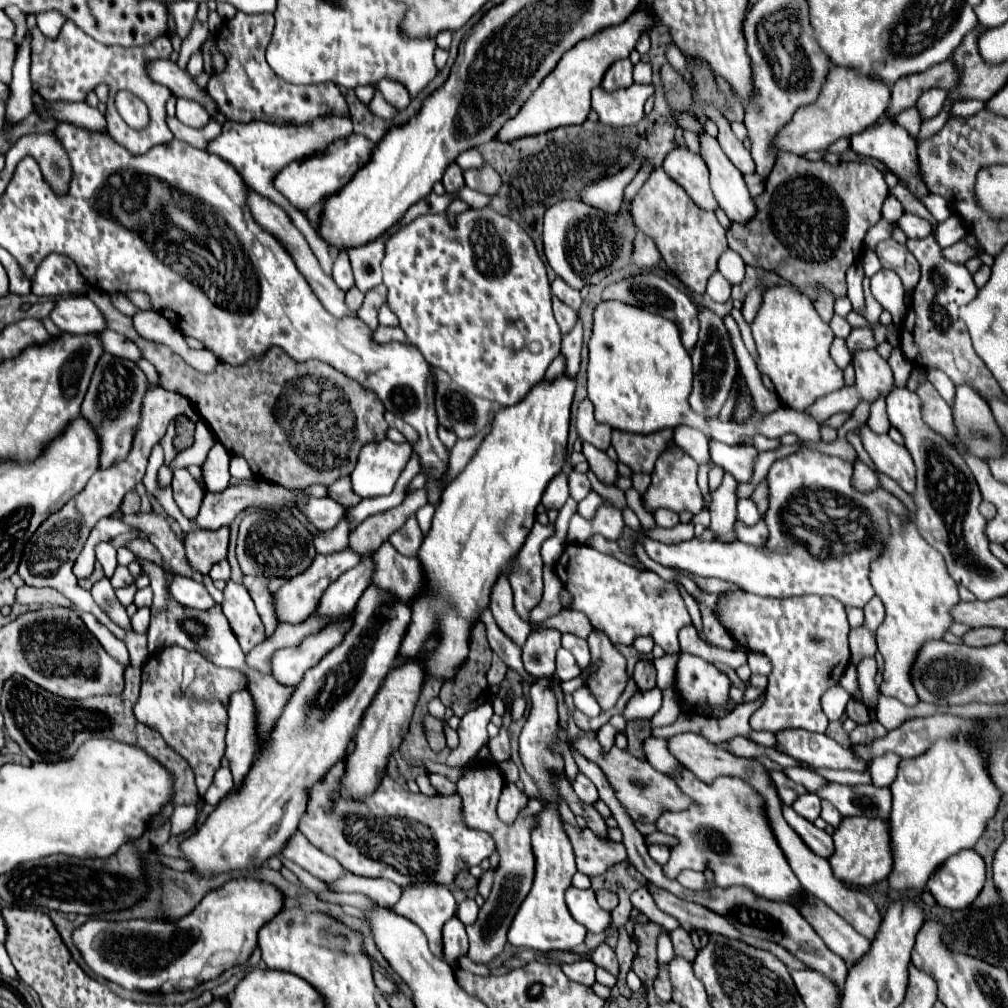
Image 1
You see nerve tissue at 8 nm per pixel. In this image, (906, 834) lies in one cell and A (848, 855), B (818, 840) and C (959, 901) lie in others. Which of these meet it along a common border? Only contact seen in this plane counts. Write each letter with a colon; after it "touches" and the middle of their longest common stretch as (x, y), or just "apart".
A: touches (889, 849)
B: apart
C: touches (944, 861)

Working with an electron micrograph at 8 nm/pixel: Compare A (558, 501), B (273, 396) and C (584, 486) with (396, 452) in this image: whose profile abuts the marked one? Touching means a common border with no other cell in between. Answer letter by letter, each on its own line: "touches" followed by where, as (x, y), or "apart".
A: apart
B: touches (361, 448)
C: apart

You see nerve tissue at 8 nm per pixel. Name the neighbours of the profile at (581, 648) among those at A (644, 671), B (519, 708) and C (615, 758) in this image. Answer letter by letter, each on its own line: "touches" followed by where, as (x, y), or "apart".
A: apart
B: apart
C: apart

